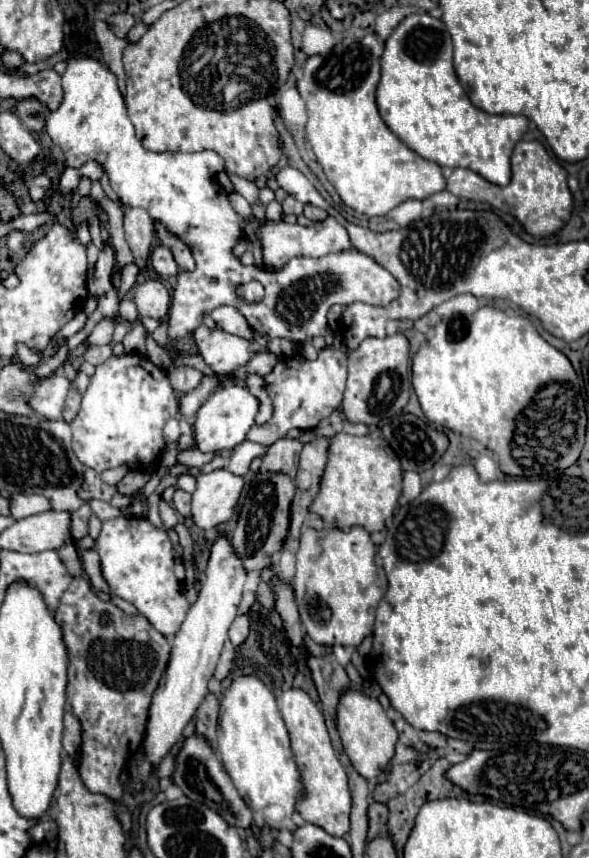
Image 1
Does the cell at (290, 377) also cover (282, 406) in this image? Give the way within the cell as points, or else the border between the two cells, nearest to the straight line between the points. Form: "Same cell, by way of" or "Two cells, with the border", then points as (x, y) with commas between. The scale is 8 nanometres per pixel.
Same cell, by way of (285, 392)

